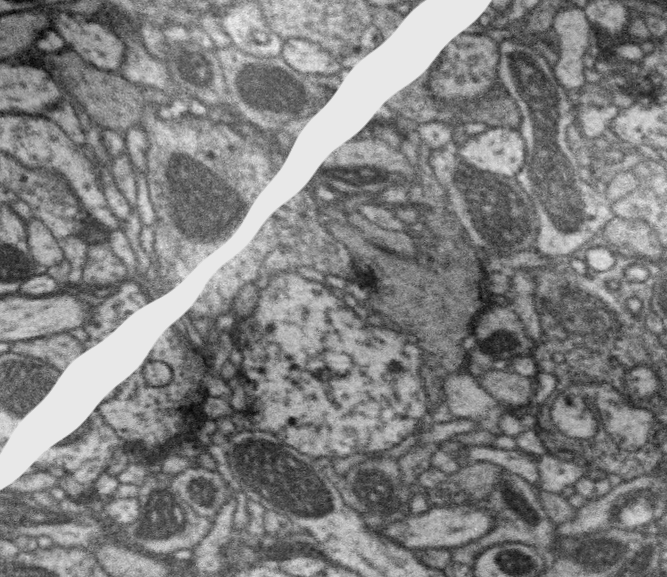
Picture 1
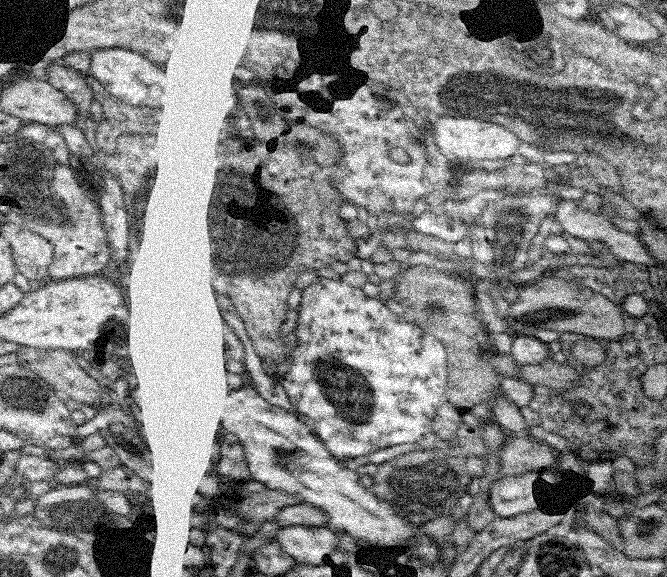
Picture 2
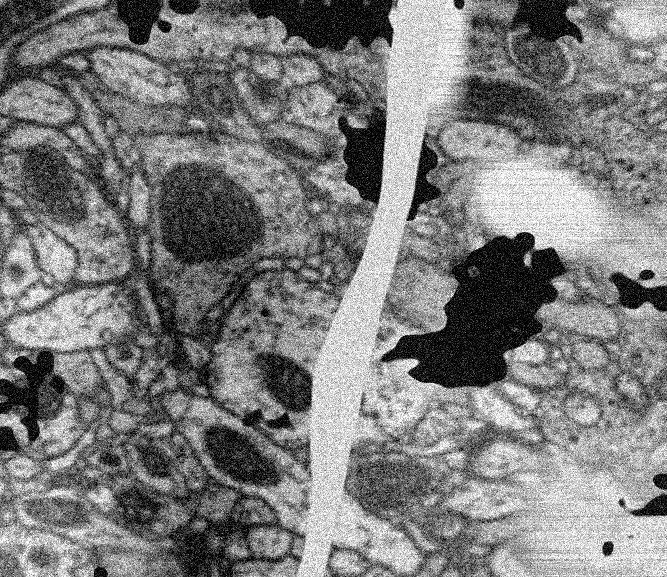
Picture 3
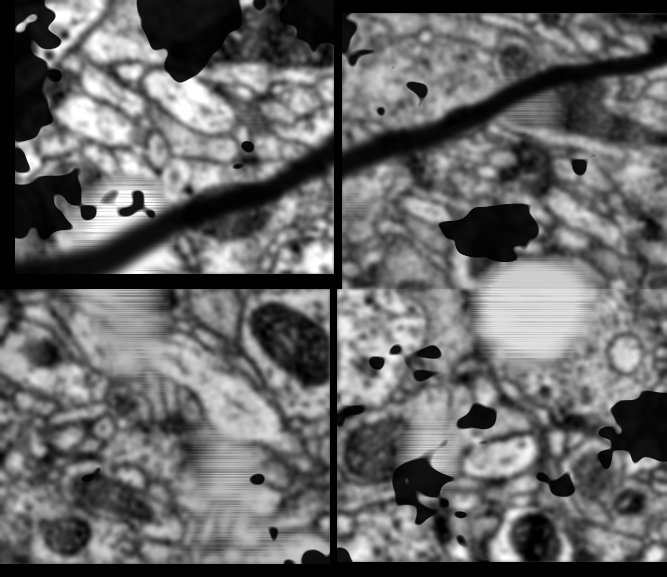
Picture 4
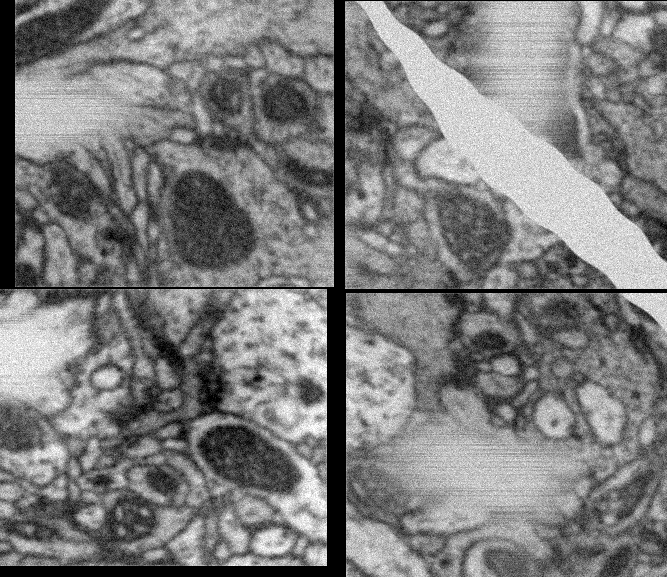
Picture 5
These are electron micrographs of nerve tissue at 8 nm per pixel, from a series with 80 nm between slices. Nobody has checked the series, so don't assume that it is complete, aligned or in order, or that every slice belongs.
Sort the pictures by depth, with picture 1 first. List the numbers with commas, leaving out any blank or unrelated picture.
1, 5, 3, 2, 4

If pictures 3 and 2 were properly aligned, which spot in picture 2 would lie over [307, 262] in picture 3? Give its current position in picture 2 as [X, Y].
[347, 267]

